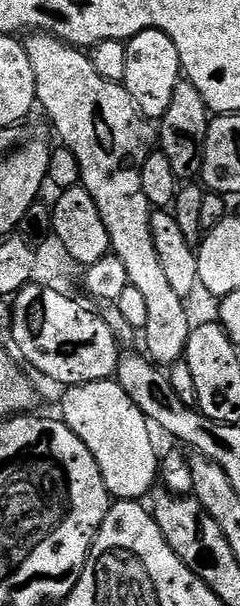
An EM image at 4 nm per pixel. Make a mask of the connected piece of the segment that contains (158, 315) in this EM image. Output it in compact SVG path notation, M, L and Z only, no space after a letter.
M34 31L32 34L26 35L23 40L25 49L27 50L27 58L31 58L31 70L35 70L35 86L37 87L37 102L40 111L45 111L49 115L49 120L53 123L53 128L57 131L57 136L62 145L71 150L71 154L75 154L75 162L79 162L79 170L81 171L81 184L91 194L91 198L95 198L95 206L99 206L99 214L103 218L103 226L107 226L107 238L112 255L119 258L119 262L123 262L123 267L127 269L127 278L129 279L129 287L139 290L143 294L143 298L147 298L147 326L143 330L143 344L145 340L144 351L147 353L148 359L152 360L158 366L166 366L165 364L173 364L182 359L185 355L185 347L189 341L191 331L191 323L189 324L189 312L185 309L186 301L179 294L175 294L175 289L171 287L171 281L167 278L167 273L163 271L163 265L159 262L159 254L155 254L155 242L151 238L151 218L153 212L151 205L147 202L147 194L143 194L143 162L147 162L150 152L154 151L155 145L159 140L159 132L155 127L154 121L147 119L143 113L137 109L135 102L131 98L131 94L125 89L124 83L116 84L107 78L103 78L99 74L99 70L95 70L92 59L82 49L65 43L58 36L51 36L47 32Z

